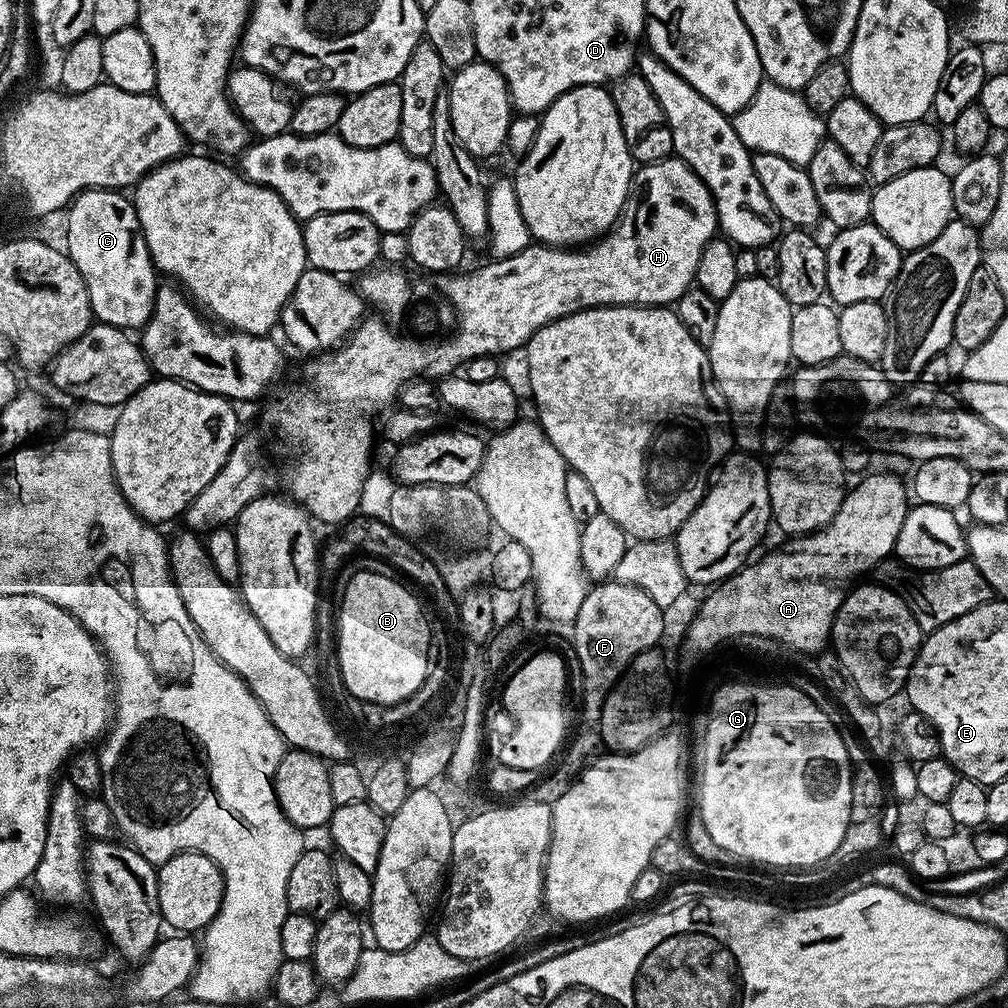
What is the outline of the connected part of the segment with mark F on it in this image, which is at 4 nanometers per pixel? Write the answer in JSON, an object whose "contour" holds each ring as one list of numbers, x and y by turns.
{"contour":[[615,578,605,579,603,582,596,582,591,585,582,598,582,606,578,606,578,614,570,625,570,639,574,650,578,654,578,662,582,666,584,675,584,708,592,715,592,718,599,717,600,709,604,707,604,700,608,693,617,687,618,681,627,672,632,659,643,652,653,651,657,647,656,643,664,636,664,616,665,609,660,608,654,598,641,588,636,588,633,584,623,584]]}

